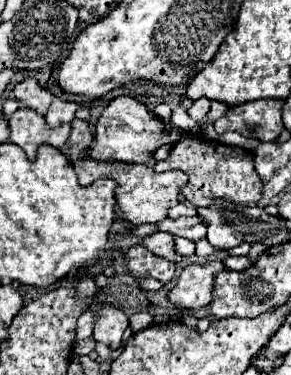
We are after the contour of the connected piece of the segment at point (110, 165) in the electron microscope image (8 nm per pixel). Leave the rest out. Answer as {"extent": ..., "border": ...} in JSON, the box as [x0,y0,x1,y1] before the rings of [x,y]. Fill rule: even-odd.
{"extent":[73,158,187,226],"border":[[[81,158],[73,164],[75,174],[79,178],[79,184],[87,186],[95,182],[97,178],[111,178],[117,182],[115,188],[115,200],[119,206],[121,216],[139,226],[147,222],[159,222],[167,218],[167,210],[173,208],[179,202],[179,190],[187,184],[187,176],[181,170],[167,170],[167,172],[155,172],[153,166],[147,164],[127,164],[127,162],[97,162],[91,158]]]}

